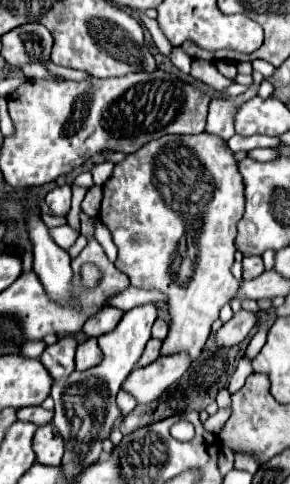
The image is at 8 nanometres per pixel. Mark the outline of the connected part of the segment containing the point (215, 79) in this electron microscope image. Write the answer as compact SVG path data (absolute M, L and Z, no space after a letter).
M192 60L190 74L198 82L204 82L204 84L212 86L218 92L222 92L230 84L234 84L234 80L230 80L230 78L226 78L226 76L222 76L218 72L218 68L216 68L214 62L206 62L206 60Z

